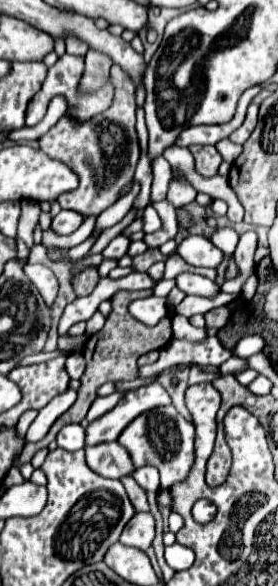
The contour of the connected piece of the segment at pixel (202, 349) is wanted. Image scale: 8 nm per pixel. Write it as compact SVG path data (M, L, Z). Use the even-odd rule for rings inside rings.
M207 337L203 341L187 341L187 339L171 339L161 351L159 359L151 365L141 365L137 369L139 379L153 379L163 369L171 369L175 365L213 365L221 367L231 353L223 349L217 337Z

